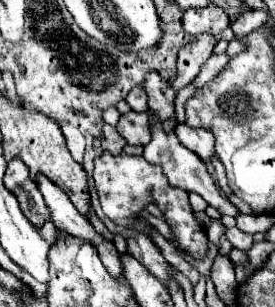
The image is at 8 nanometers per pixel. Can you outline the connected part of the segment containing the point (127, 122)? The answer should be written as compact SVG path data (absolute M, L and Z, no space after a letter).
M128 111L120 117L116 131L126 139L130 145L146 145L150 143L150 125L148 125L148 115L146 113L136 113Z

